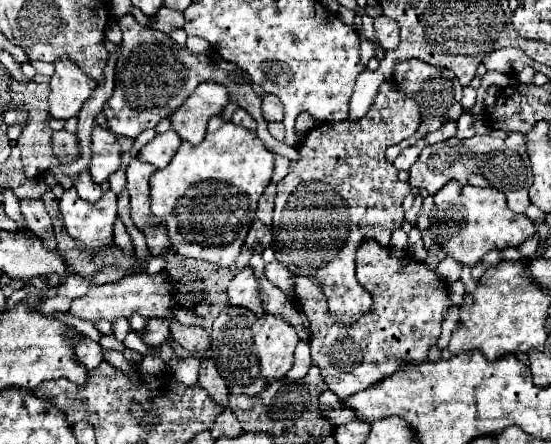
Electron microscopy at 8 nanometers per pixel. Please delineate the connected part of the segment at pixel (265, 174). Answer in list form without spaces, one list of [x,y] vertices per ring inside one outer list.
[[[219,115],[211,117],[205,139],[195,147],[189,143],[181,143],[171,167],[159,169],[151,177],[151,209],[153,215],[163,219],[169,227],[169,241],[175,253],[181,257],[203,259],[211,263],[221,263],[229,267],[235,263],[233,253],[241,251],[243,239],[247,237],[247,227],[255,219],[257,199],[263,195],[273,175],[273,153],[263,145],[263,141],[243,129],[235,127],[231,121],[223,121]]]

